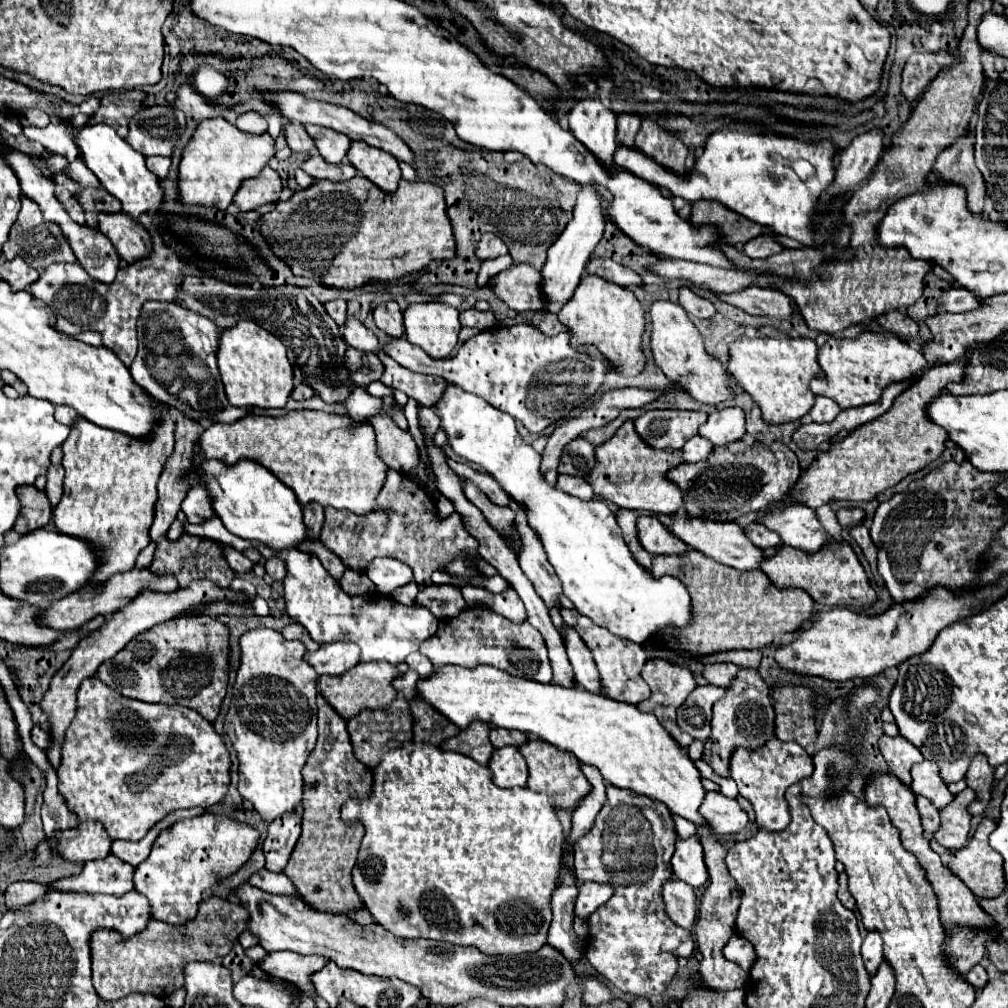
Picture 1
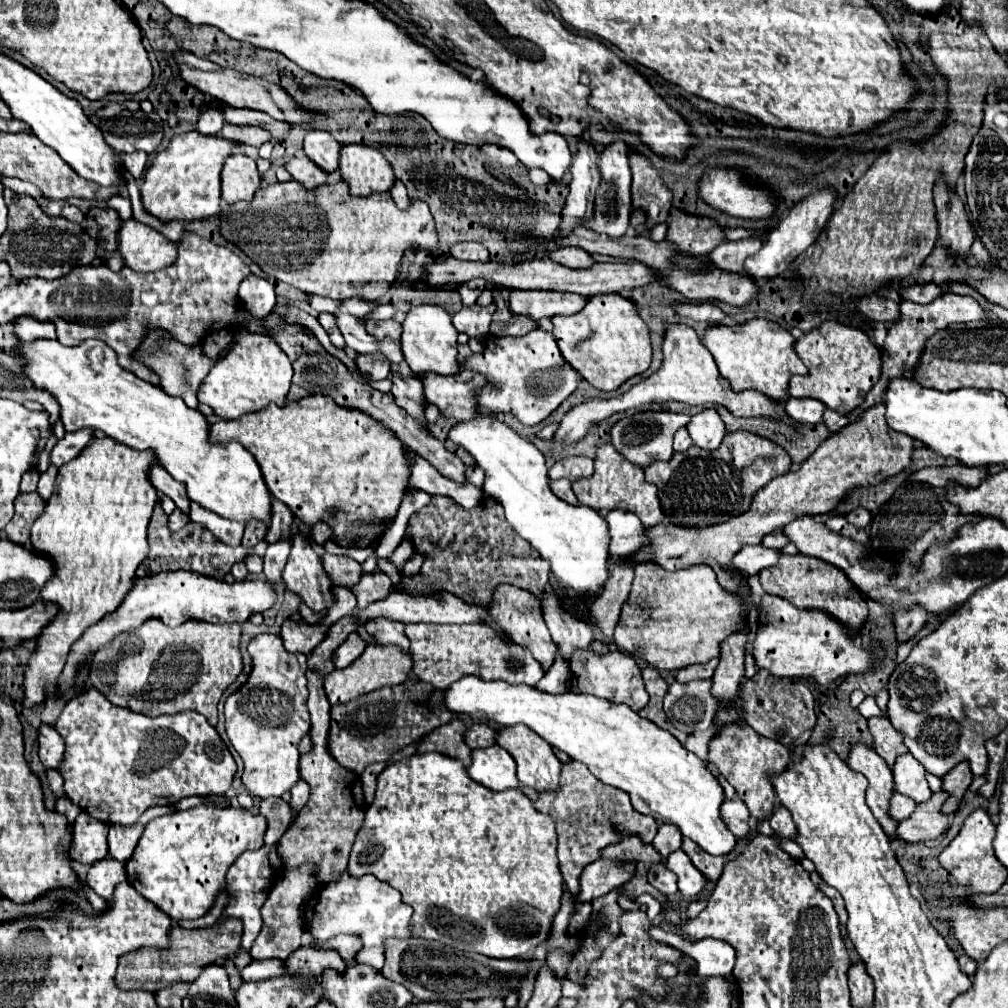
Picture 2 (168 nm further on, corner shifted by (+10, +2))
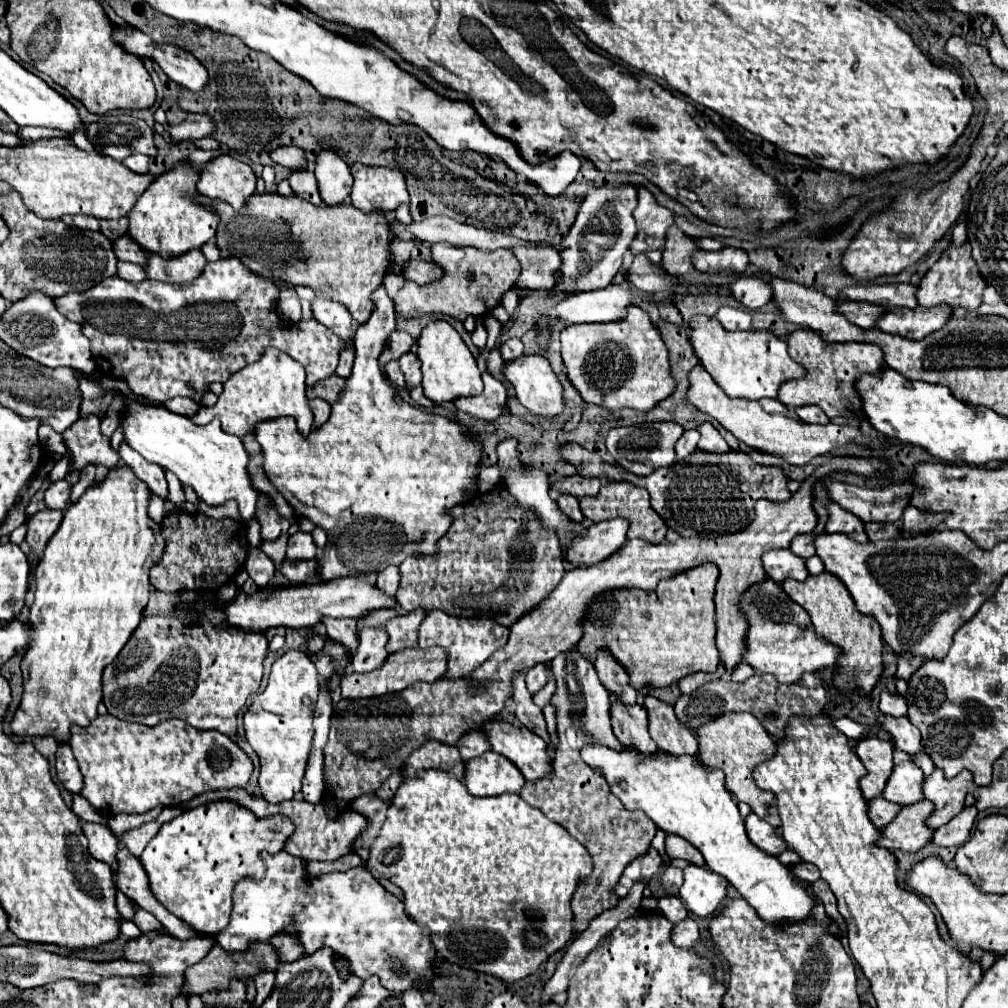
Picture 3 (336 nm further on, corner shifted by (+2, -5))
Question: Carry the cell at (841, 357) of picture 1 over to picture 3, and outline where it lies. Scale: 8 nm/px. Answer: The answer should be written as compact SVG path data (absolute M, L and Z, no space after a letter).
M795 331L787 337L789 355L799 365L807 369L803 379L793 379L781 385L779 401L789 407L803 405L819 405L829 417L847 417L847 419L863 419L861 413L861 395L857 393L857 377L869 373L877 375L883 371L883 351L873 343L829 343L821 337L821 333L813 331Z

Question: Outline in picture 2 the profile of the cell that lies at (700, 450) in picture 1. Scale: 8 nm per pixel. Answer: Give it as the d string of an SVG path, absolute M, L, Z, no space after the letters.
M681 428L675 432L675 440L673 440L673 450L675 452L685 452L689 446L691 446L691 436L687 432L687 428Z

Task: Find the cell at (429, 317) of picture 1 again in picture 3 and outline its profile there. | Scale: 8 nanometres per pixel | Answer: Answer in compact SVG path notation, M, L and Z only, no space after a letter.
M441 319L427 323L417 339L417 357L423 371L423 391L431 401L453 401L461 395L479 395L483 391L481 371L477 369L475 357L451 323Z

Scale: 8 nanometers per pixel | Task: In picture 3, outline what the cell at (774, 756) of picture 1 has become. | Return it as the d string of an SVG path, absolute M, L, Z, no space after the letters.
M725 713L723 717L705 723L697 729L699 739L699 755L701 761L709 767L719 767L725 773L725 785L727 789L743 803L751 807L751 811L757 817L765 817L769 805L775 801L773 793L763 791L753 781L753 769L771 759L777 749L777 741L765 731L765 727L759 723L759 719L751 713Z

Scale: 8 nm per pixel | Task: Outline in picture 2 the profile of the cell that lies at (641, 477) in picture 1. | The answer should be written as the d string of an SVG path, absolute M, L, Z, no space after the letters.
M603 444L597 450L593 476L575 480L573 492L579 498L579 504L585 504L597 512L609 512L615 508L629 510L639 516L645 528L651 528L663 520L663 512L659 506L659 498L657 498L657 486L649 486L643 478L643 468L633 466L629 460L621 458L621 454L617 454L617 450L613 450L611 444Z

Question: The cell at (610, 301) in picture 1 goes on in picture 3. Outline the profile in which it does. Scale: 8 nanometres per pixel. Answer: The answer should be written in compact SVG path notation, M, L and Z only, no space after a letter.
M629 305L625 321L611 321L605 325L567 325L561 331L561 355L565 373L581 397L587 403L601 405L609 411L623 407L649 411L675 389L669 375L667 347L649 315L637 305Z

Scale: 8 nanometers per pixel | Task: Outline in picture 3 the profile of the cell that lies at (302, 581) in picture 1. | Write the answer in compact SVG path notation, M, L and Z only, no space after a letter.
M421 609L421 611L413 611L403 617L395 617L387 621L385 629L389 633L389 641L387 641L389 653L405 649L405 647L417 647L417 629L423 617L425 617L425 611Z

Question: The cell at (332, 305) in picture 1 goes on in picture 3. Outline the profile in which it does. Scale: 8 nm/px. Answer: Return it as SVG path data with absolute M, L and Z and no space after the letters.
M345 347L341 351L341 361L339 361L339 367L337 367L337 375L349 377L351 375L351 369L353 369L353 349Z

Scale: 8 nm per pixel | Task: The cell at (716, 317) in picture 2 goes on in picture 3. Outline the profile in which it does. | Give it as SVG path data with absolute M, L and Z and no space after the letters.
M721 307L715 317L727 331L747 331L747 329L751 329L751 315L747 311L741 311L741 309L735 309L735 307Z

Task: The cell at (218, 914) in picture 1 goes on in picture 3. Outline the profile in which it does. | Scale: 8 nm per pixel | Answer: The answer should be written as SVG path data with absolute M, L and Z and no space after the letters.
M255 941L253 945L249 945L249 949L245 953L225 951L225 949L221 949L221 945L215 943L213 949L209 949L209 953L199 963L185 969L185 985L181 985L181 993L183 995L203 995L207 991L225 989L229 985L229 979L233 979L233 977L247 979L247 977L257 975L261 969L277 969L277 953L269 943Z

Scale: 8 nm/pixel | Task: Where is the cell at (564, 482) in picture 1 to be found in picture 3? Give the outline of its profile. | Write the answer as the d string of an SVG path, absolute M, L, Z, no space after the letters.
M559 495L559 497L557 497L557 503L559 503L561 511L567 513L573 521L583 521L583 513L581 513L581 509L579 509L579 499L569 497L569 495Z

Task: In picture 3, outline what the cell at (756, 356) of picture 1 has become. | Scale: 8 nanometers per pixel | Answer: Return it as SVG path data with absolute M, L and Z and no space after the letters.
M715 317L691 319L691 345L701 365L713 373L713 379L729 397L743 399L777 399L779 387L789 379L805 377L805 369L795 363L787 353L787 341L779 339L773 331L727 331Z

